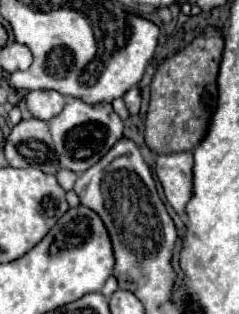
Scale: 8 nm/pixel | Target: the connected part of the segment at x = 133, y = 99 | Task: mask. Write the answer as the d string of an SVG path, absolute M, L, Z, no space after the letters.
M138 86L130 88L130 90L124 94L124 102L126 102L126 108L128 108L130 116L138 114L138 112L140 112L140 88L138 88Z

